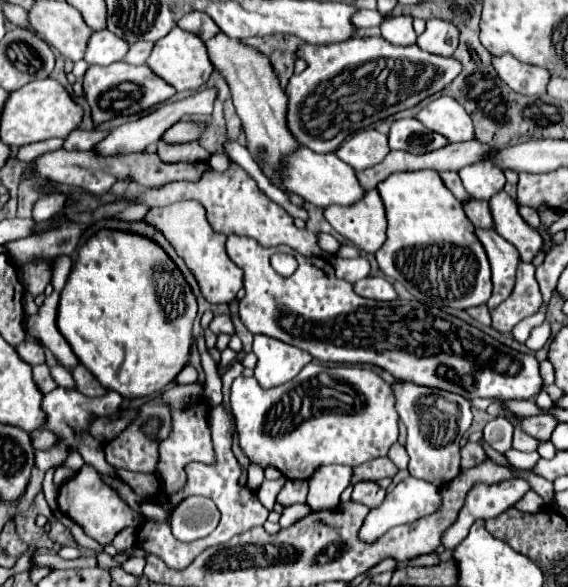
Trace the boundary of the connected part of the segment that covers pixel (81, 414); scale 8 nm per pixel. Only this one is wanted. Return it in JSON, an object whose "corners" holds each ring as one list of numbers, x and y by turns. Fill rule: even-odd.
{"corners":[[56,388,52,390,50,394,44,396,42,400,42,410,46,414,46,420,44,420,44,428,54,432,58,442,48,448,48,450,36,450,36,466,40,470,50,470,50,468,60,468,66,458,72,454,72,452,80,452,84,462,94,466,100,474,108,474,108,476,114,476,114,468,106,462,104,458,104,448,102,444,90,436,90,434,84,434,88,430,88,424,98,418,98,416,110,416,110,414,116,414,118,408,122,404,122,396,118,396,118,392,106,392,104,396,98,396,98,398,88,398,84,394,80,394,78,390,70,390,70,388]]}

